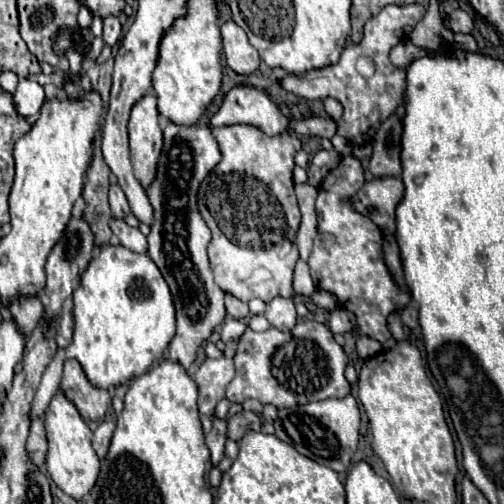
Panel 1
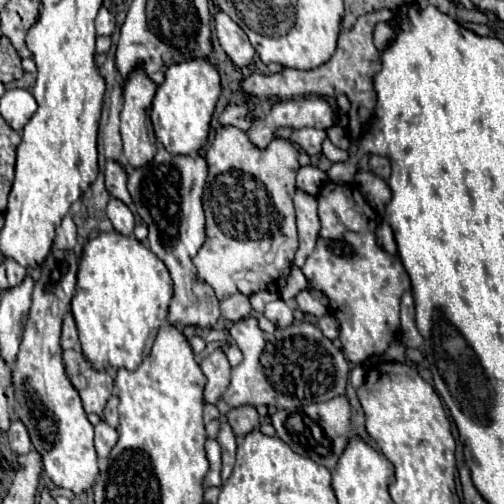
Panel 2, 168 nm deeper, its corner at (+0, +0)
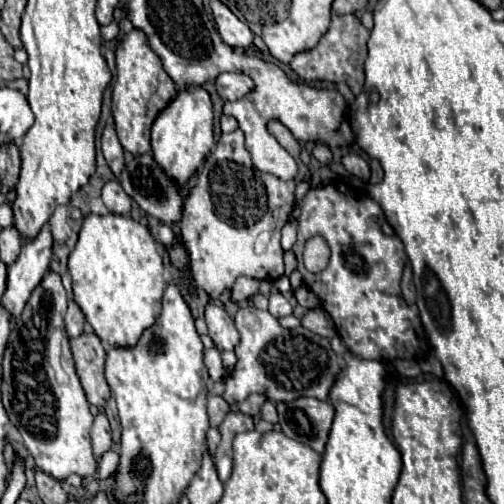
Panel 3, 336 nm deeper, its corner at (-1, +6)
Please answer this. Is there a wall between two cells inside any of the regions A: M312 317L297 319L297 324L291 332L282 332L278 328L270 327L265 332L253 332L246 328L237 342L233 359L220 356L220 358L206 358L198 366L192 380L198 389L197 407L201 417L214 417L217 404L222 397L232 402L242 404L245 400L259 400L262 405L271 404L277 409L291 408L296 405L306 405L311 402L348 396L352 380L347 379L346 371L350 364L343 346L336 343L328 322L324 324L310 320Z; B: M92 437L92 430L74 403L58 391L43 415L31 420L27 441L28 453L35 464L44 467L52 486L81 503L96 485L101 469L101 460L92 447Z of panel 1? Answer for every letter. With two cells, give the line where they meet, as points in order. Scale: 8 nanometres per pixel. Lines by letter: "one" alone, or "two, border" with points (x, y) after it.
A: two, border (233, 359), (234, 375), (225, 387), (225, 396)
B: two, border (42, 416), (47, 440), (44, 466)

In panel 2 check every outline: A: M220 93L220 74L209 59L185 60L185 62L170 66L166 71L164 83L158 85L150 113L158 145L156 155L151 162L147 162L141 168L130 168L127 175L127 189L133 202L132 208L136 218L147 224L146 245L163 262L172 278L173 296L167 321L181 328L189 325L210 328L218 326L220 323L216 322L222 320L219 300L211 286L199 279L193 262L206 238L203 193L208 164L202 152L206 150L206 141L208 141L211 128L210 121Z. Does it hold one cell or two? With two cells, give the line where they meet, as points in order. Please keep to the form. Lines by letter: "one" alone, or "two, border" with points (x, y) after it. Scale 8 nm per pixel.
A: two, border (158, 146), (161, 144), (173, 154), (201, 153)

